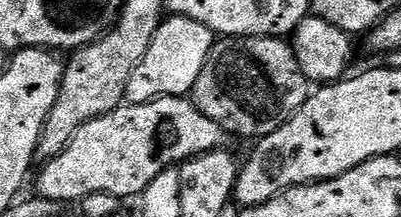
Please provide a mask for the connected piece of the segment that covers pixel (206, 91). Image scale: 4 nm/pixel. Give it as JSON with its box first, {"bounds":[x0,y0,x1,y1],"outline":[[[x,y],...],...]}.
{"bounds":[192,37,312,140],"outline":[[[223,37],[215,41],[210,50],[204,68],[200,68],[200,76],[192,91],[194,107],[208,120],[216,120],[227,135],[238,138],[257,140],[276,132],[306,103],[312,93],[311,83],[304,76],[300,64],[294,55],[294,47],[286,38],[236,38]]]}

